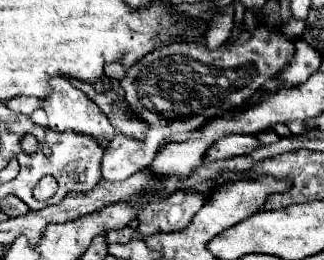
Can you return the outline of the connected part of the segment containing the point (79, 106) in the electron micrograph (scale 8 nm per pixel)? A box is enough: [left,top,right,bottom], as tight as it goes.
[43,79,115,149]

